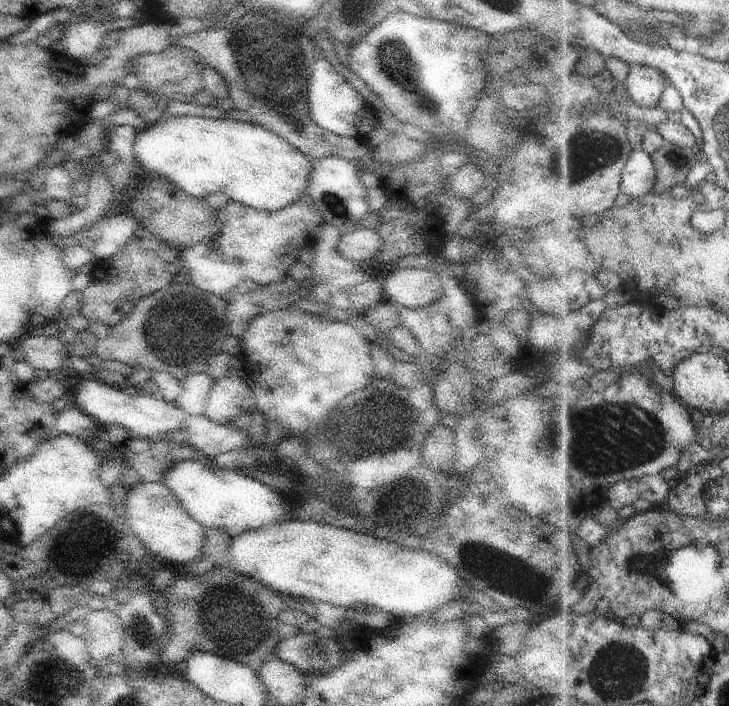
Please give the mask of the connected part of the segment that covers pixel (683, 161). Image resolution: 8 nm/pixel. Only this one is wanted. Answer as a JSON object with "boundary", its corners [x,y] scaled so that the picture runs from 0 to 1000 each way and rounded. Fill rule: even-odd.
{"boundary":[[[916,200],[896,220],[901,235],[901,261],[897,272],[929,273],[930,265],[940,261],[952,235],[960,229],[959,221],[960,218],[955,218],[949,210],[933,208]]]}

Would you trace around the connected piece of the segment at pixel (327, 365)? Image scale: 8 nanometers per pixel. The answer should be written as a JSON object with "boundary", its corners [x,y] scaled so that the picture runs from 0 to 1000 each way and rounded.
{"boundary":[[[403,433],[348,450],[329,482],[340,537],[318,533],[296,540],[281,585],[287,595],[302,602],[321,602],[331,585],[343,586],[343,581],[353,578],[365,595],[390,601],[398,609],[398,618],[417,618],[425,612],[425,603],[442,598],[453,586],[453,578],[458,578],[475,558],[509,547],[512,537],[519,535],[509,507],[510,486],[502,482],[494,463],[477,456],[454,456]]]}

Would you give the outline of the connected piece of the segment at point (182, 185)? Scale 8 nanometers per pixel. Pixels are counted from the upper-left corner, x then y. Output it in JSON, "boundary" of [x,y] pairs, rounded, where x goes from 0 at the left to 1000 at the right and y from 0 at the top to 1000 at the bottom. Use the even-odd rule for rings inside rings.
{"boundary":[[[273,161],[224,167],[209,180],[191,184],[184,220],[200,241],[219,246],[265,280],[283,282],[288,275],[309,273],[317,283],[343,292],[354,299],[388,297],[406,288],[424,272],[428,227],[407,212],[398,201],[379,188],[347,173],[318,169],[296,169]]]}

